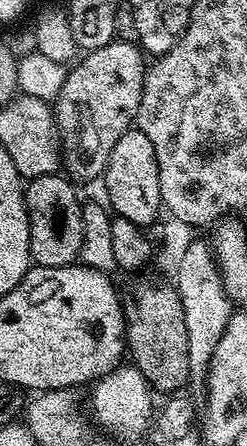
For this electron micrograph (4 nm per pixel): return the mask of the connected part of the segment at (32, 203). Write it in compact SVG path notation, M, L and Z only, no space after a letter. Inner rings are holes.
M67 175L39 176L27 181L24 205L28 211L30 260L42 268L61 268L79 261L82 250L82 210L84 204L76 193L77 185Z

